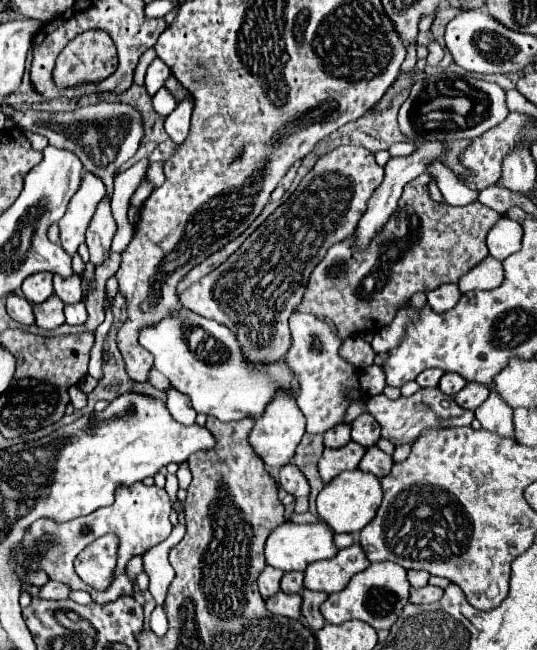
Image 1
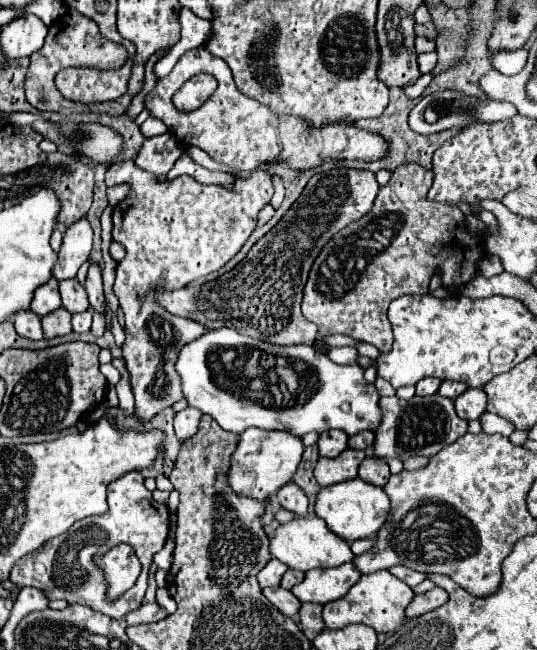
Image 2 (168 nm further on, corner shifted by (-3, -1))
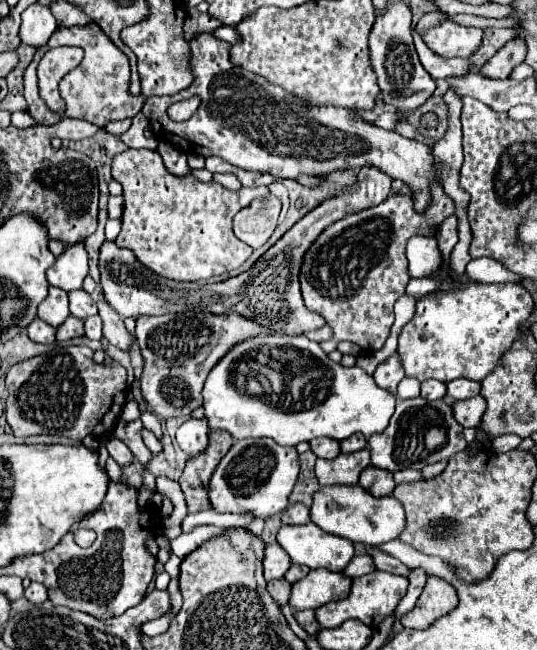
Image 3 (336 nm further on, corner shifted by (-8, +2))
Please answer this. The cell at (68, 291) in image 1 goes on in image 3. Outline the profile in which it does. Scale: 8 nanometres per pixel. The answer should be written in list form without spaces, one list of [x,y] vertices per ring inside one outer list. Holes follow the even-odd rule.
[[[73,290],[73,292],[69,292],[69,308],[71,308],[71,314],[77,316],[77,318],[81,318],[81,320],[97,314],[95,300],[85,290]]]

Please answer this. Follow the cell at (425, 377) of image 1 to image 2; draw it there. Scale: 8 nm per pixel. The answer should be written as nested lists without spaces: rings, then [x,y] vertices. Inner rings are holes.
[[[424,377],[420,383],[416,383],[416,395],[434,395],[438,387],[440,387],[440,379]]]

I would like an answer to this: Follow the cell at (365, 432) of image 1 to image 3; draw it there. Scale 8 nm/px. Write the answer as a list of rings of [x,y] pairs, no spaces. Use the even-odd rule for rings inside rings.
[[[353,434],[345,440],[341,440],[339,444],[341,444],[341,452],[357,452],[357,450],[363,450],[367,446],[367,440],[361,434]]]

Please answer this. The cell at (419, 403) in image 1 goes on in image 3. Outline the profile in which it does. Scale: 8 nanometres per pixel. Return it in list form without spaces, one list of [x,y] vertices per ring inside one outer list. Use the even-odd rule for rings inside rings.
[[[411,398],[399,400],[395,414],[381,434],[373,434],[369,438],[371,450],[371,464],[377,468],[385,468],[391,472],[403,468],[421,470],[425,464],[447,460],[449,456],[467,448],[467,440],[463,438],[463,428],[457,424],[453,416],[453,408],[441,400],[425,400],[425,398]]]

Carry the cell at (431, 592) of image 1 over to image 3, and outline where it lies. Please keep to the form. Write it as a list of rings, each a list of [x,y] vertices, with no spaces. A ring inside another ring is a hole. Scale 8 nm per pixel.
[[[427,578],[427,584],[411,612],[407,612],[401,622],[405,628],[427,628],[437,618],[445,616],[457,606],[457,592],[451,584],[441,578]]]

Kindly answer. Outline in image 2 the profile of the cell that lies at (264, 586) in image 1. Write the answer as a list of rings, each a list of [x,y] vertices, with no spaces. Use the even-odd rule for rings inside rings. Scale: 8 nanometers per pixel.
[[[270,559],[268,561],[268,565],[258,573],[258,583],[260,583],[260,587],[264,589],[264,587],[276,587],[276,585],[280,585],[280,579],[282,579],[282,575],[286,573],[286,565],[282,563],[282,561],[278,561],[278,559]]]

